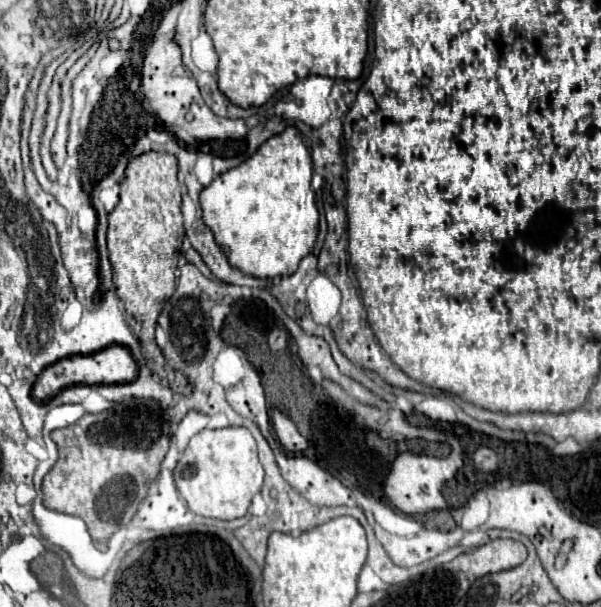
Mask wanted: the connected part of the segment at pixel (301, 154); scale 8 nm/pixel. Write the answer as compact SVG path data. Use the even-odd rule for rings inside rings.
M290 125L282 133L270 137L258 153L246 159L242 165L218 175L200 193L202 219L214 233L218 245L226 253L230 265L252 277L276 277L290 275L298 269L302 257L310 255L318 237L320 213L316 207L314 191L311 189L312 157L302 141L302 133Z

